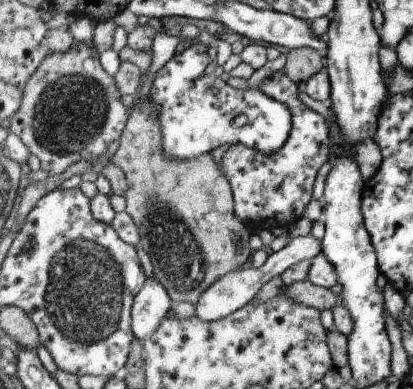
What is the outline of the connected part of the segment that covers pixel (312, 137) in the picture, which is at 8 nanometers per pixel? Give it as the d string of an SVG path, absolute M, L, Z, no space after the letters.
M284 70L271 74L258 89L290 108L293 114L291 136L275 155L266 156L248 145L230 145L222 157L222 167L235 193L235 213L244 224L258 230L287 229L302 218L306 206L312 202L320 168L334 155L330 148L331 130L326 118L298 98L303 85L294 82Z

